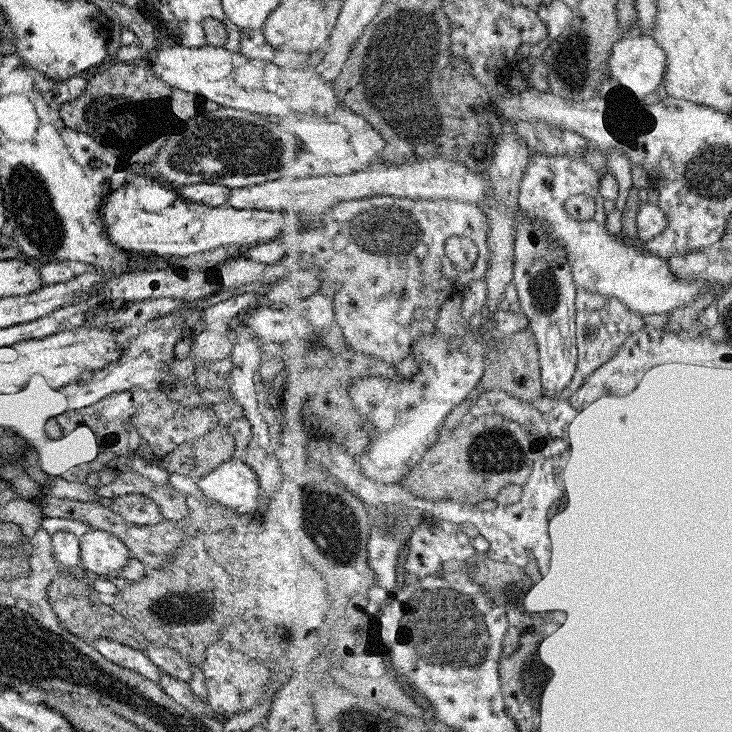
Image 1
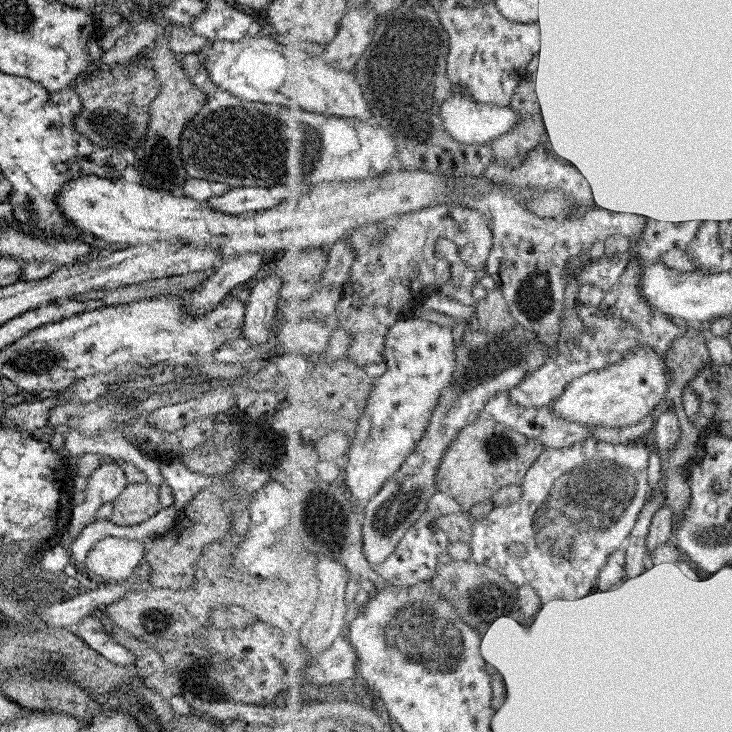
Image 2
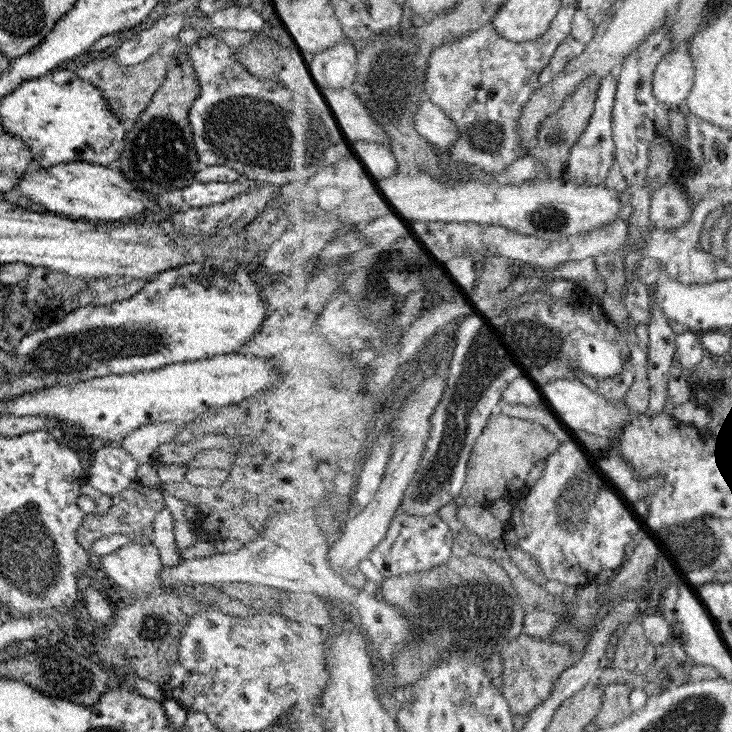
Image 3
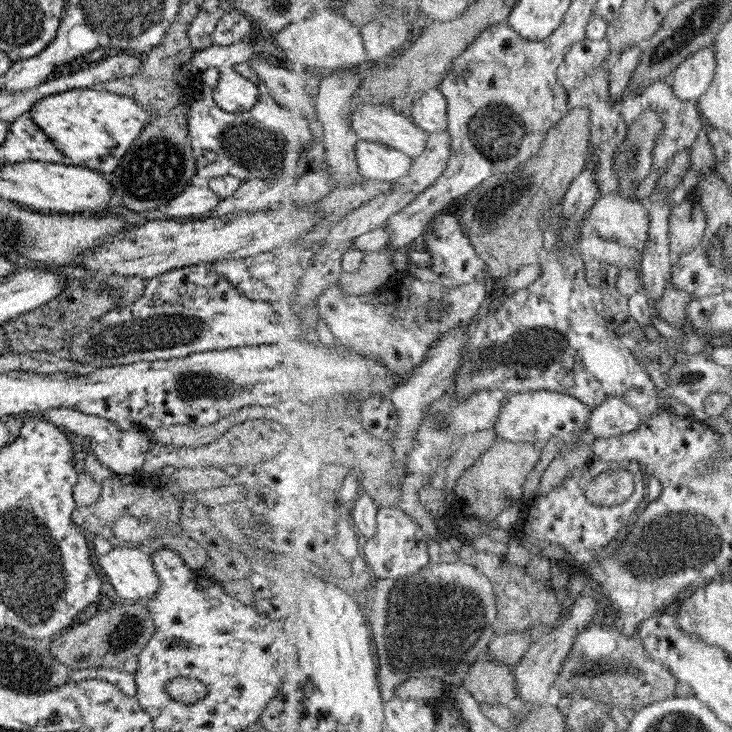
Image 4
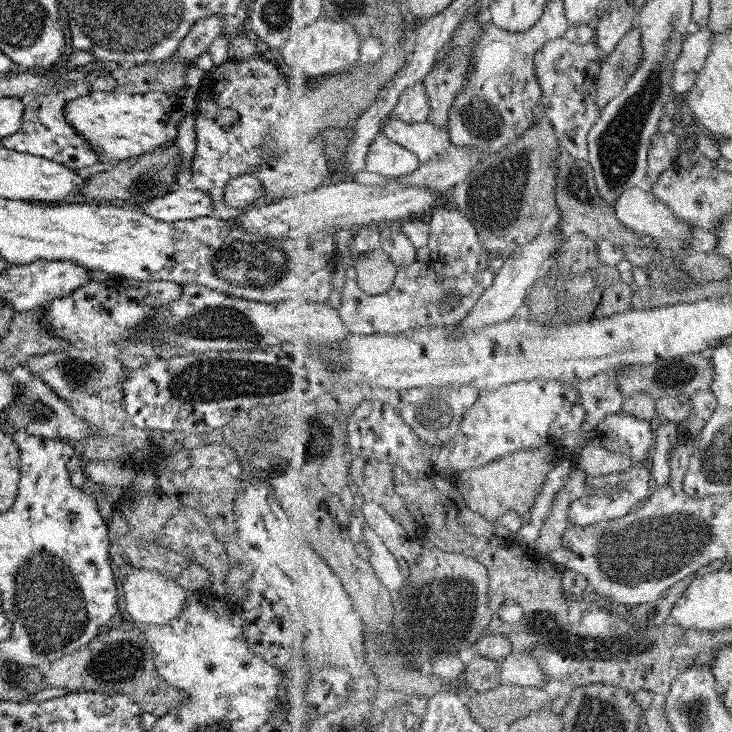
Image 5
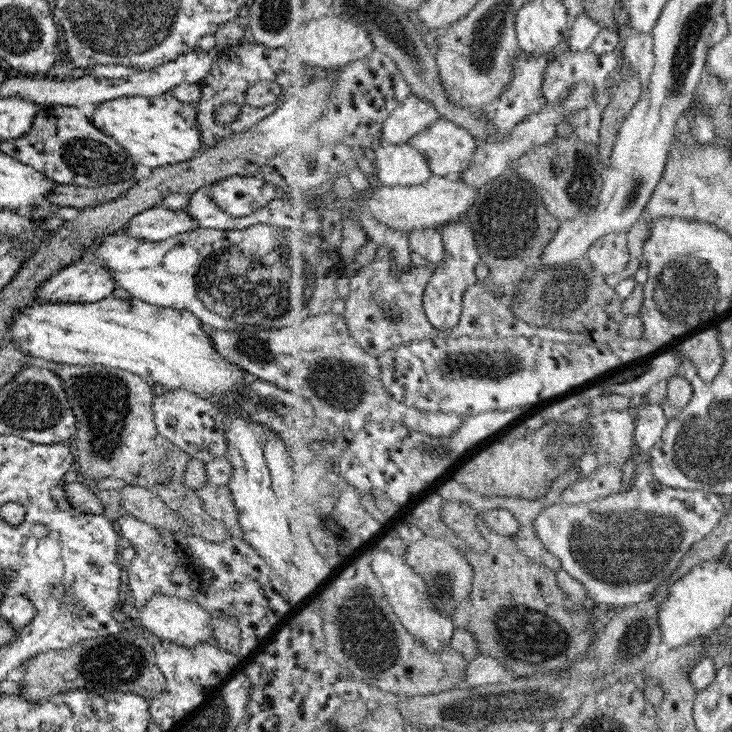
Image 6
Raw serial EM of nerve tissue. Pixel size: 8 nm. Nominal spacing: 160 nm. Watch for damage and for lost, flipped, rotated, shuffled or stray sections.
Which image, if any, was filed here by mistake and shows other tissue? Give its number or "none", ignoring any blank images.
none

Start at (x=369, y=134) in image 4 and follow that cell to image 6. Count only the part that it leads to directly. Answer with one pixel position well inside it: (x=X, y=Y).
(x=450, y=149)

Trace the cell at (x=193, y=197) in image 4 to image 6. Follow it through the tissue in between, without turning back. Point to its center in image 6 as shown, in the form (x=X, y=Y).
(x=157, y=224)

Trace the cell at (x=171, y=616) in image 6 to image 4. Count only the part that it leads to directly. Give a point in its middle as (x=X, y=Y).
(x=130, y=571)

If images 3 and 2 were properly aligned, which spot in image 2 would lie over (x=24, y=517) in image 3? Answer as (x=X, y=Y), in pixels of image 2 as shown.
(x=18, y=515)

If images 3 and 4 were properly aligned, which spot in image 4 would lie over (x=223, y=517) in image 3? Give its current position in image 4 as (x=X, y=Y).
(x=219, y=509)

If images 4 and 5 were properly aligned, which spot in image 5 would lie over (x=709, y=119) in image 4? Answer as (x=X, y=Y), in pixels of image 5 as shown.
(x=688, y=112)

